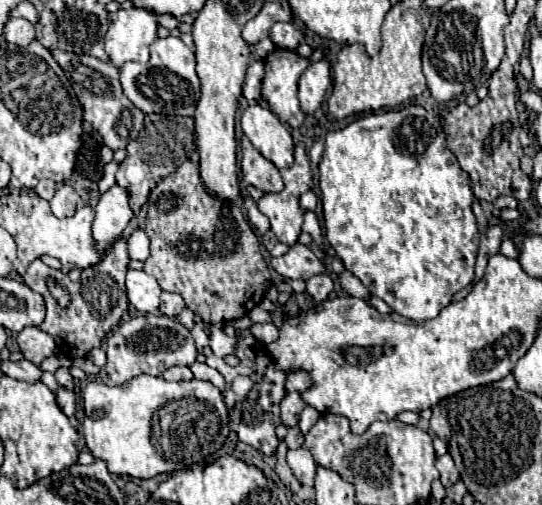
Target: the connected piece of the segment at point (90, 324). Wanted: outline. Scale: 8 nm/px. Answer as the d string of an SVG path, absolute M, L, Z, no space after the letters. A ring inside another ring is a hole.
M131 219L129 227L121 233L121 239L115 243L115 249L103 261L99 261L97 265L81 271L81 281L79 283L71 283L59 271L51 271L43 261L33 261L29 265L29 269L27 269L27 273L23 275L25 285L31 287L33 291L41 293L45 297L45 303L47 303L47 317L39 325L39 329L45 331L45 333L49 333L55 339L57 349L65 357L85 357L93 347L101 345L101 339L123 317L123 311L129 305L127 295L125 295L125 273L127 273L127 265L129 265L127 239L129 239L131 231L135 231L135 229L137 229L137 221ZM49 275L55 277L71 293L71 305L69 307L61 307L55 301L55 297L49 293L49 289L47 289Z

